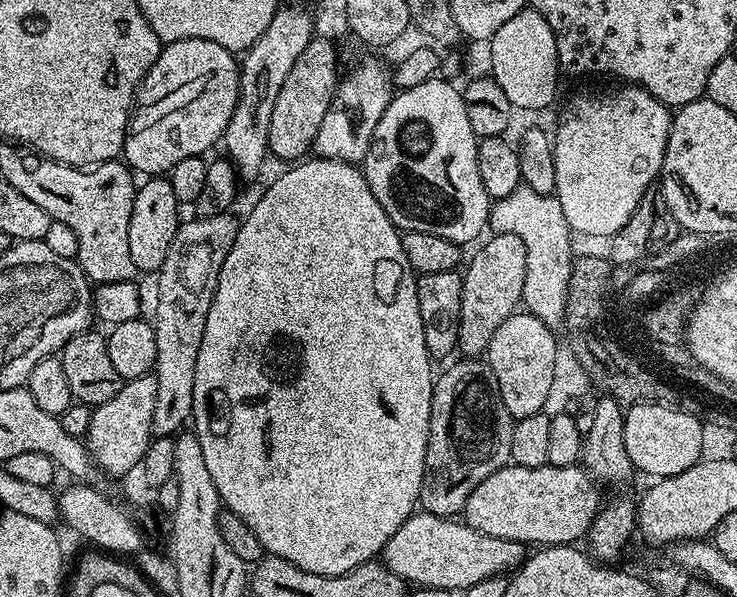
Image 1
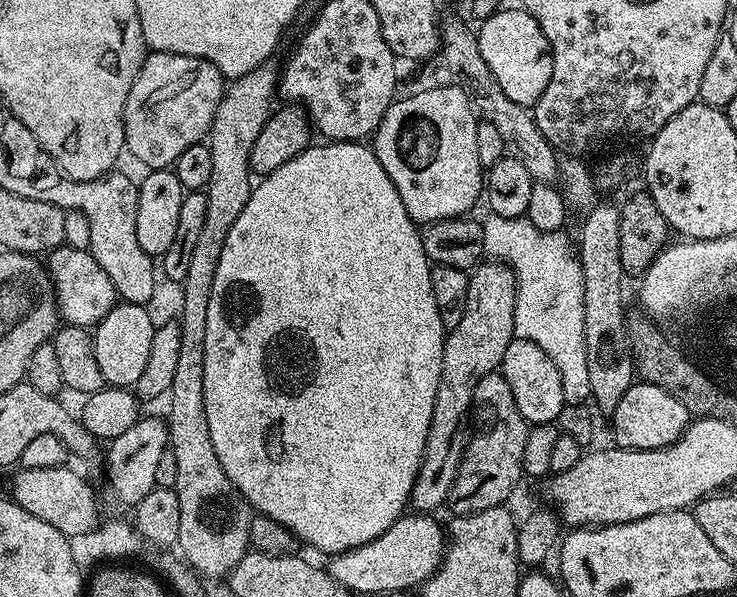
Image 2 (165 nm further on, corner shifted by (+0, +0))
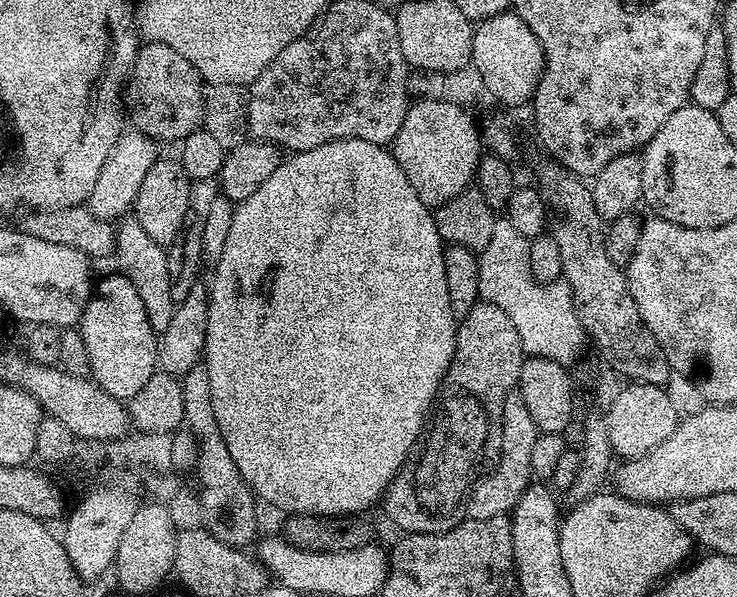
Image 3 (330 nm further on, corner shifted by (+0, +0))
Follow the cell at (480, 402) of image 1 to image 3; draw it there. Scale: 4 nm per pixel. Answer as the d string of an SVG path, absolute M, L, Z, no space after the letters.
M519 394L504 397L502 406L502 450L495 468L476 481L466 497L466 512L473 520L485 520L511 513L520 501L520 495L528 491L534 477L530 466L530 453L534 447L534 438L538 429L526 402Z

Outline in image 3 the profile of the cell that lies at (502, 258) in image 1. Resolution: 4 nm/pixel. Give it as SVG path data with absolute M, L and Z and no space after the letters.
M478 302L456 325L454 358L436 392L436 399L424 421L424 429L396 477L388 484L382 497L384 512L404 534L434 534L458 526L465 511L465 500L473 484L495 468L502 450L502 406L504 397L520 383L520 371L526 353L514 330L514 322L498 310L498 306Z

